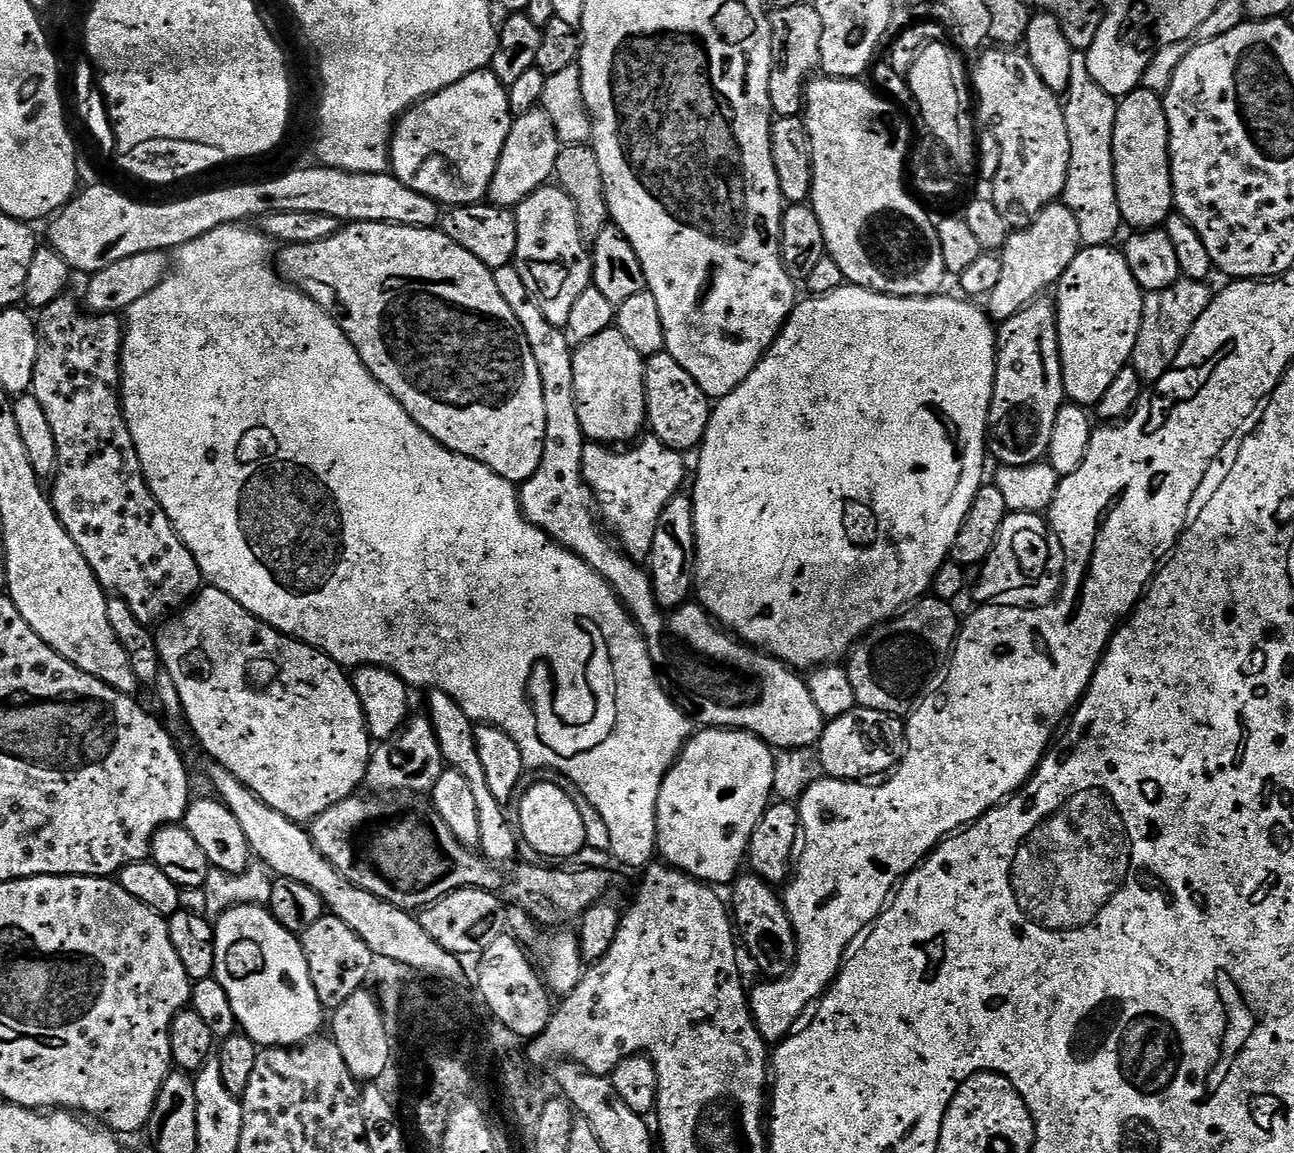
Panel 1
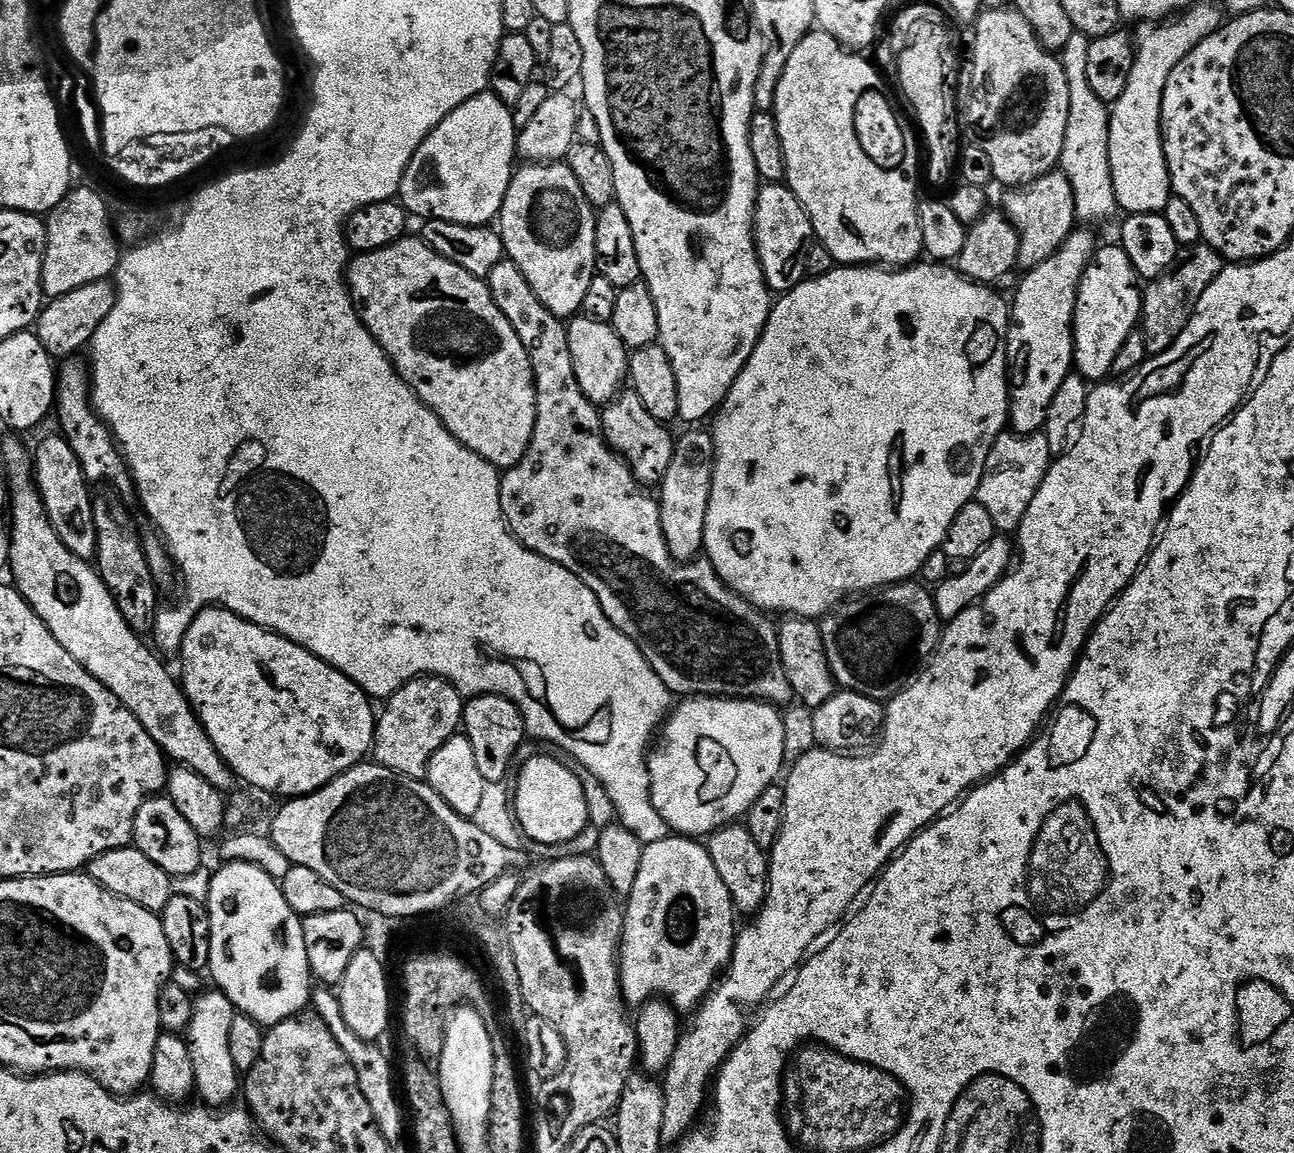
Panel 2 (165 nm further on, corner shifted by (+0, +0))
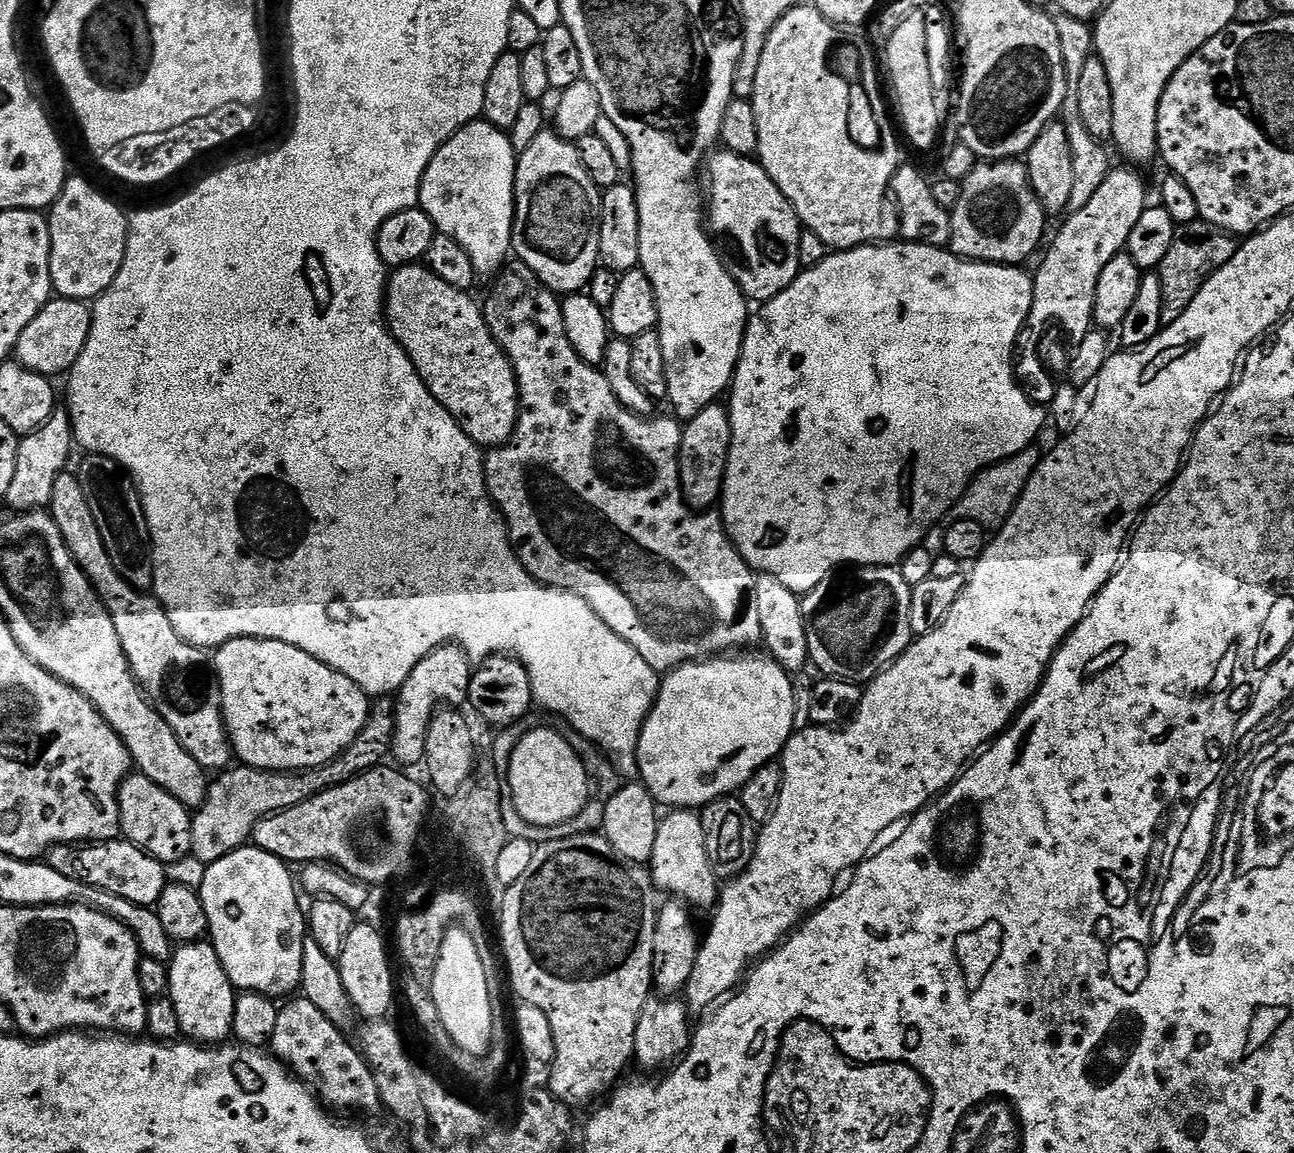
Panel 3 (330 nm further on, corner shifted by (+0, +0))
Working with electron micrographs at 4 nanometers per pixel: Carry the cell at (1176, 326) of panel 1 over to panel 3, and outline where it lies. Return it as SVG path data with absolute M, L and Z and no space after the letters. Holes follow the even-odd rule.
M1202 219L1195 220L1193 224L1182 224L1177 227L1176 237L1167 252L1166 258L1162 258L1158 275L1162 282L1162 322L1165 326L1172 324L1198 298L1198 290L1209 278L1216 273L1230 258L1234 258L1238 247L1237 237L1231 236L1229 232L1223 232L1222 229L1214 227L1213 224L1207 224Z

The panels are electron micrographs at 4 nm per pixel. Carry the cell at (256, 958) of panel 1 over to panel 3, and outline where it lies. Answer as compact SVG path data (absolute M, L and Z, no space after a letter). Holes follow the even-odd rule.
M245 846L234 850L230 854L226 854L218 862L207 865L205 870L205 878L198 889L200 897L202 898L202 906L206 906L206 918L208 919L208 936L210 943L214 946L214 950L218 954L218 958L222 962L222 970L226 970L226 974L230 978L233 988L240 992L260 992L264 996L271 996L273 998L287 997L289 994L295 993L300 986L300 979L302 978L302 950L304 949L304 942L306 939L306 912L302 907L300 909L300 900L296 897L298 893L298 884L292 876L288 873L289 865L285 861L279 860L274 854L263 852L260 848L255 846Z

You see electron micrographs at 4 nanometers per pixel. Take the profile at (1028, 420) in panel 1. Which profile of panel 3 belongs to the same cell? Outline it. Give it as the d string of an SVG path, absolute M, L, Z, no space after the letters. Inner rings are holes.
M1113 167L1108 173L1106 182L1098 186L1094 198L1082 206L1082 210L1071 213L1069 219L1056 232L1056 237L1047 245L1048 253L1044 256L1044 261L1040 264L1040 269L1035 269L1032 285L1034 286L1034 302L1028 315L1028 323L1024 325L1024 330L1020 334L1018 341L1019 352L1014 360L1014 371L1016 379L1019 380L1021 388L1035 404L1041 406L1051 405L1053 398L1056 396L1058 387L1057 381L1054 382L1053 373L1049 371L1048 365L1041 356L1042 341L1045 339L1047 330L1051 324L1057 324L1066 335L1072 339L1072 342L1078 342L1086 338L1086 334L1093 331L1094 321L1094 298L1098 290L1098 278L1102 278L1102 270L1110 263L1110 258L1114 258L1119 252L1125 251L1130 238L1130 230L1138 223L1138 218L1142 218L1144 209L1149 207L1148 188L1144 185L1144 180L1139 176L1139 171L1131 167L1124 168Z

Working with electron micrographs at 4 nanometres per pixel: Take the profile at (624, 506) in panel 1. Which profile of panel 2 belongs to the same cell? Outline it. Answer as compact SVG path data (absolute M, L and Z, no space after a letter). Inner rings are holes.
M621 394L603 405L600 421L608 444L632 468L636 481L645 486L659 485L666 470L670 470L670 462L674 458L676 440L668 433L669 425L654 418L654 414L642 406L642 398L634 394Z

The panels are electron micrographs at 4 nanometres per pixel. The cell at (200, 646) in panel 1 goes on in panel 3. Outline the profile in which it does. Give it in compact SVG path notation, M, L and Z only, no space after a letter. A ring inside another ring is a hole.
M238 638L237 640L226 642L222 647L215 649L214 667L216 677L220 683L224 725L228 731L228 742L232 746L235 759L241 765L250 768L261 768L267 772L303 772L306 768L317 768L323 764L329 764L331 760L342 755L358 738L360 731L368 724L368 713L370 711L369 696L354 682L350 682L350 678L346 678L346 674L338 674L338 670L318 662L318 658L298 650L298 646L290 646L286 642L278 642L277 640Z

